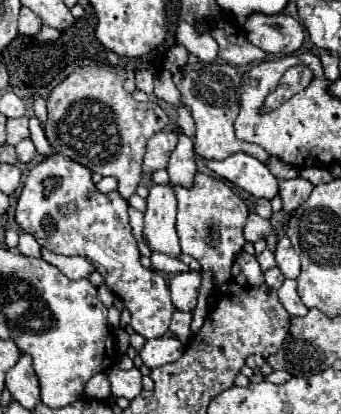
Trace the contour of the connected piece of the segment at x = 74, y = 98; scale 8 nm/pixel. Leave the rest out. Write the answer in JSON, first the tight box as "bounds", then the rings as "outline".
{"bounds":[45,67,167,200],"outline":[[[109,67],[77,68],[47,100],[49,118],[45,136],[55,152],[87,166],[101,176],[119,178],[119,194],[127,200],[141,180],[141,164],[147,140],[167,126],[167,114],[153,102],[135,102]]]}

